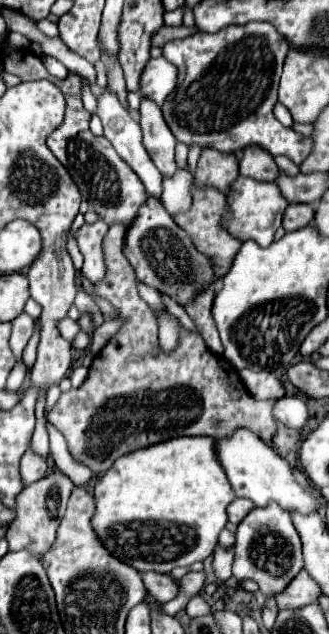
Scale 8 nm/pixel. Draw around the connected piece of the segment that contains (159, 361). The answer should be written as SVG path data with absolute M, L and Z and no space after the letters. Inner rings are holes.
M113 225L109 227L107 237L103 239L103 251L107 261L107 275L101 283L95 285L95 293L111 301L111 305L119 311L127 323L119 329L119 333L97 353L93 359L87 381L79 389L71 389L61 393L57 405L49 413L49 423L63 433L67 439L69 451L75 459L85 463L93 473L107 471L113 461L129 451L139 447L147 447L159 443L163 439L183 437L183 435L231 435L237 427L247 427L257 433L263 441L271 439L275 433L275 417L271 413L273 401L259 401L247 393L239 373L223 359L205 347L203 339L195 333L181 329L181 345L173 353L163 353L157 341L157 319L155 311L139 297L137 277L123 253L125 245L125 227Z

